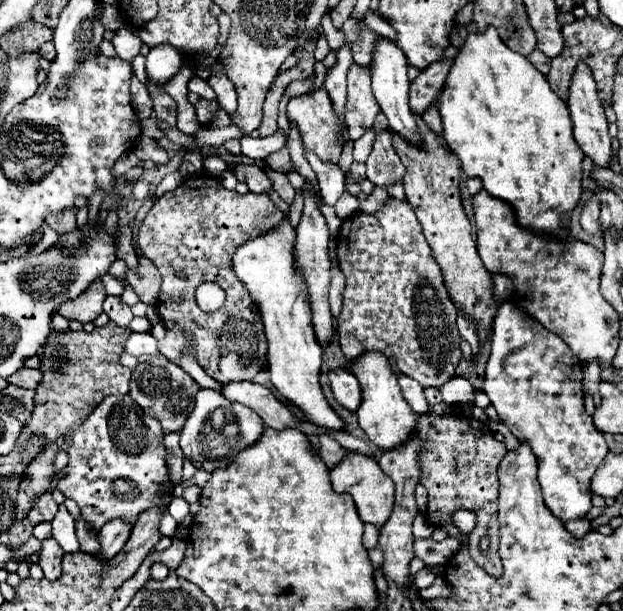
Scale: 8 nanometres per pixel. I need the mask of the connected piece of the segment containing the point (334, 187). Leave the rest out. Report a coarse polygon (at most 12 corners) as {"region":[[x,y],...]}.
{"region":[[315,153],[305,159],[317,173],[321,201],[335,205],[345,191],[339,165],[319,161]]}

